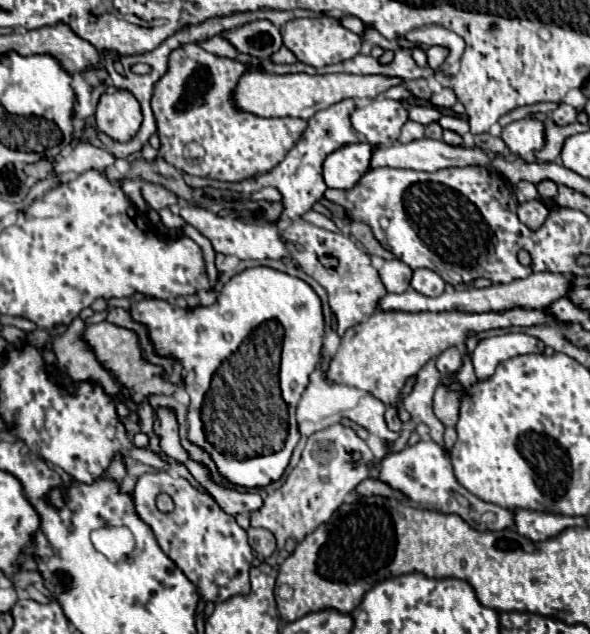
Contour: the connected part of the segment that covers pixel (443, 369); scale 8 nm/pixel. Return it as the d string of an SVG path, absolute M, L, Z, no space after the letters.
M449 348L441 356L437 356L437 370L443 376L457 372L459 366L461 366L461 352L459 352L459 348Z

